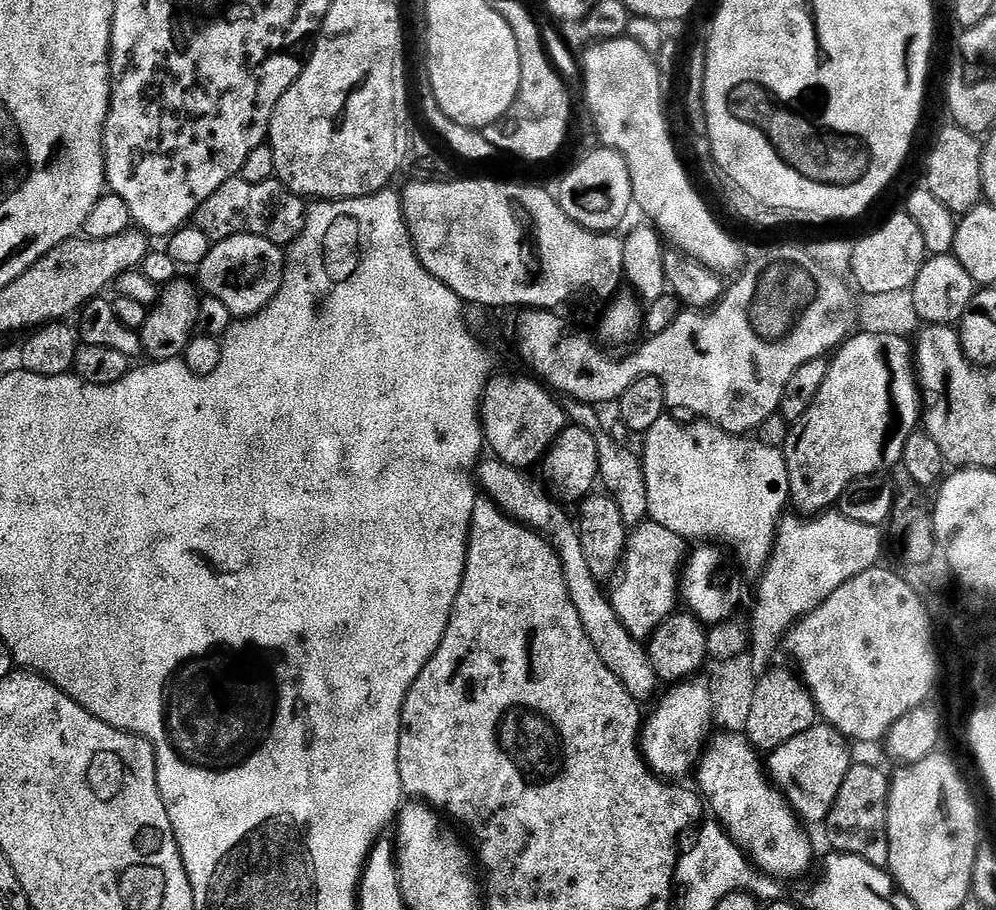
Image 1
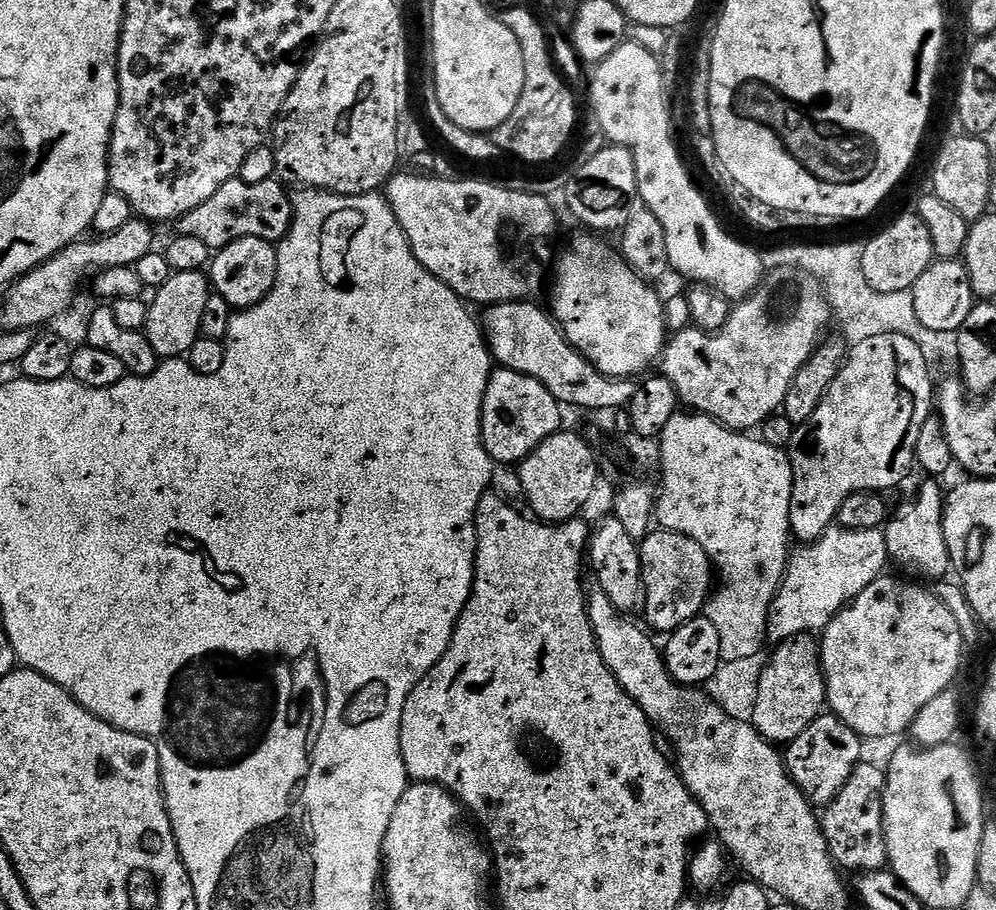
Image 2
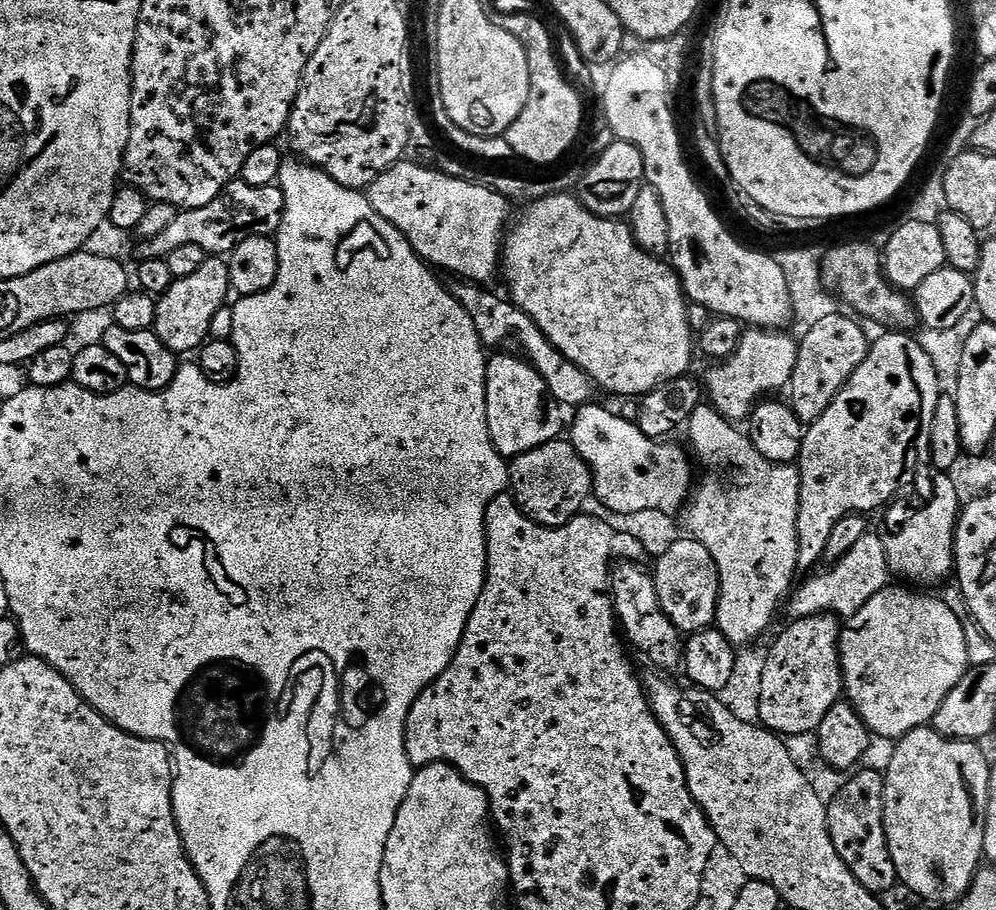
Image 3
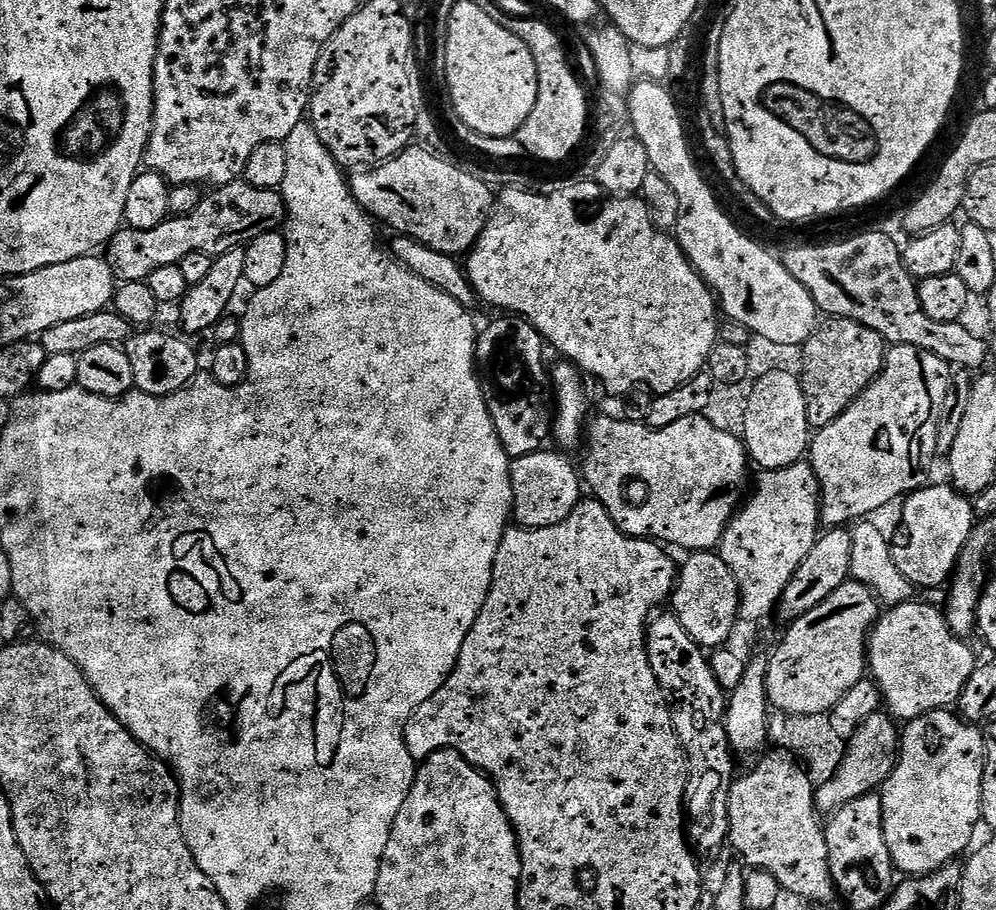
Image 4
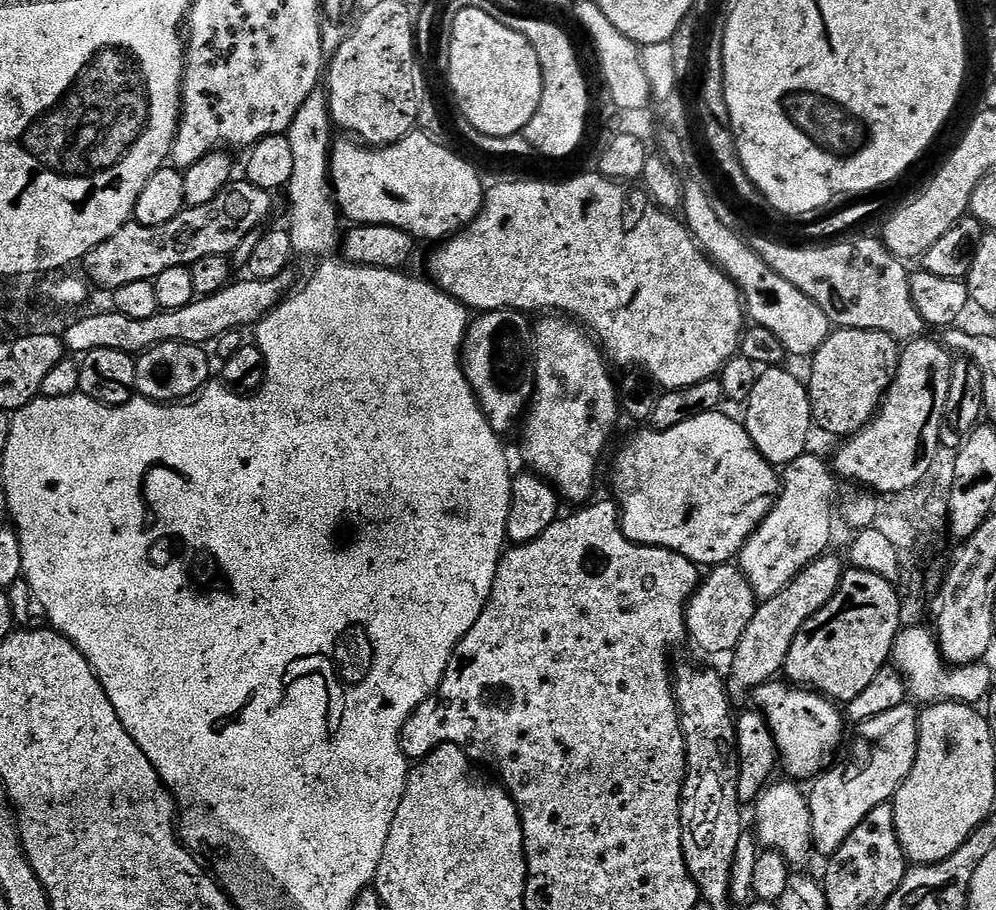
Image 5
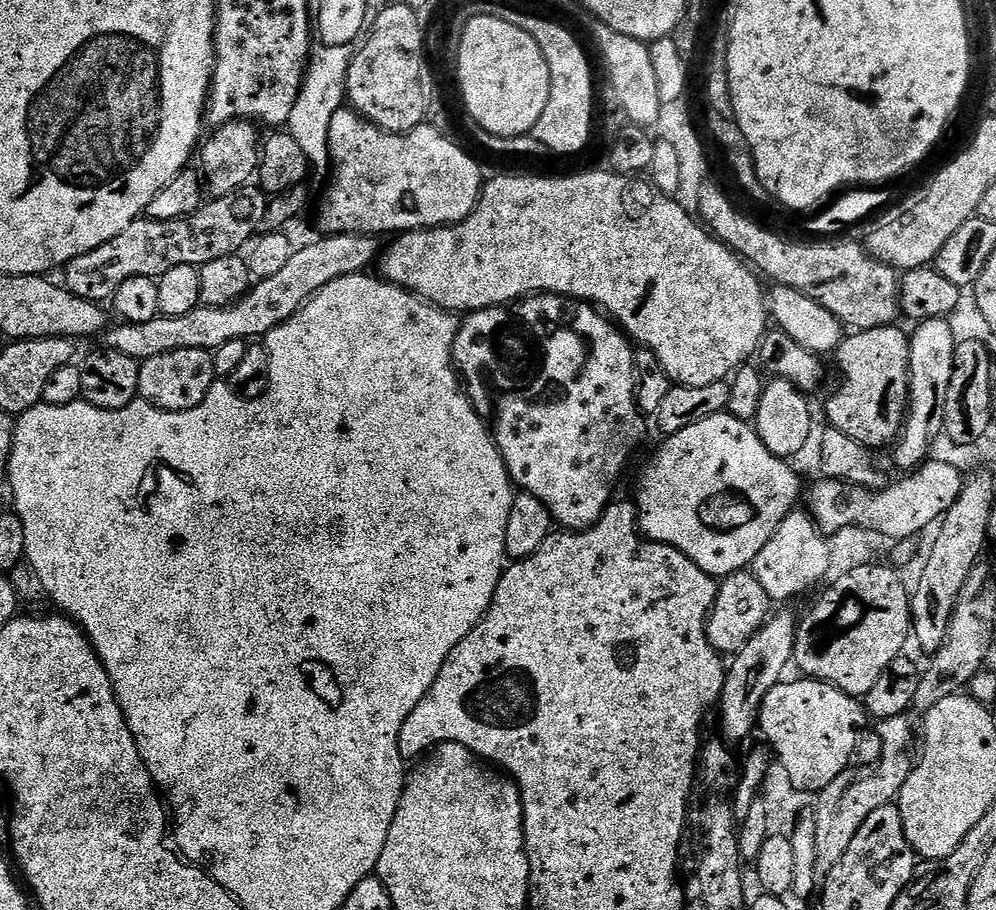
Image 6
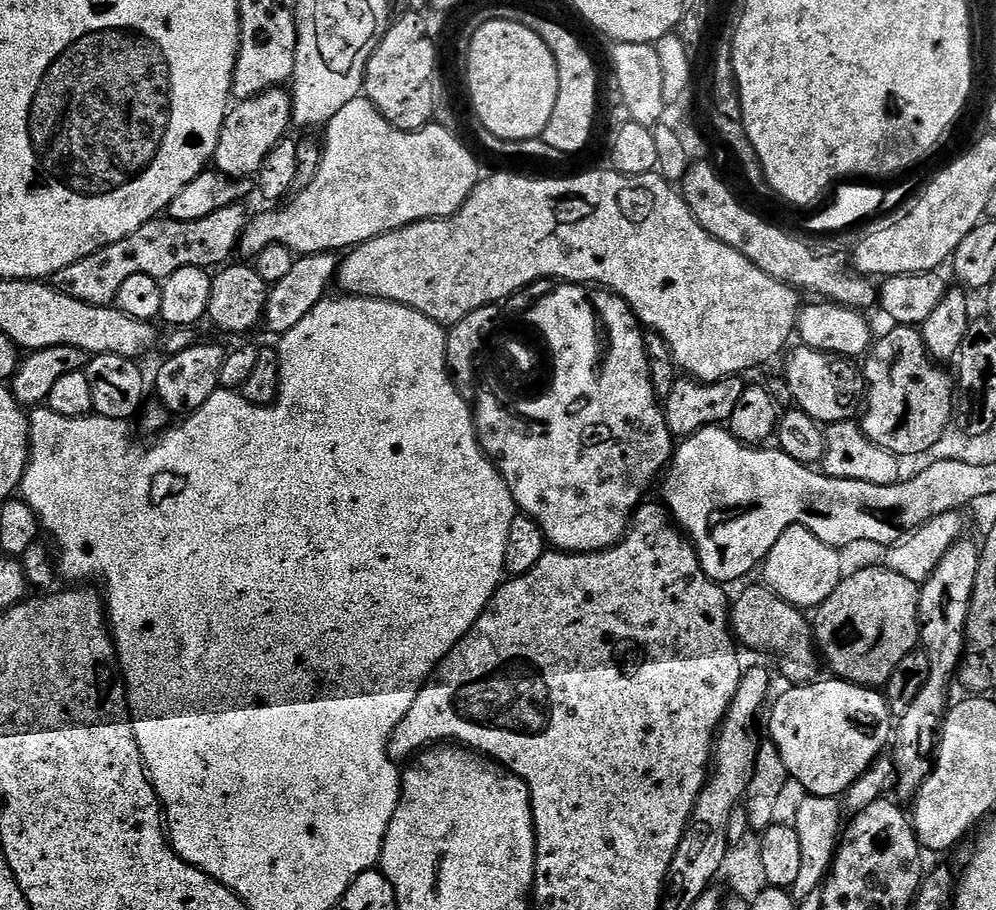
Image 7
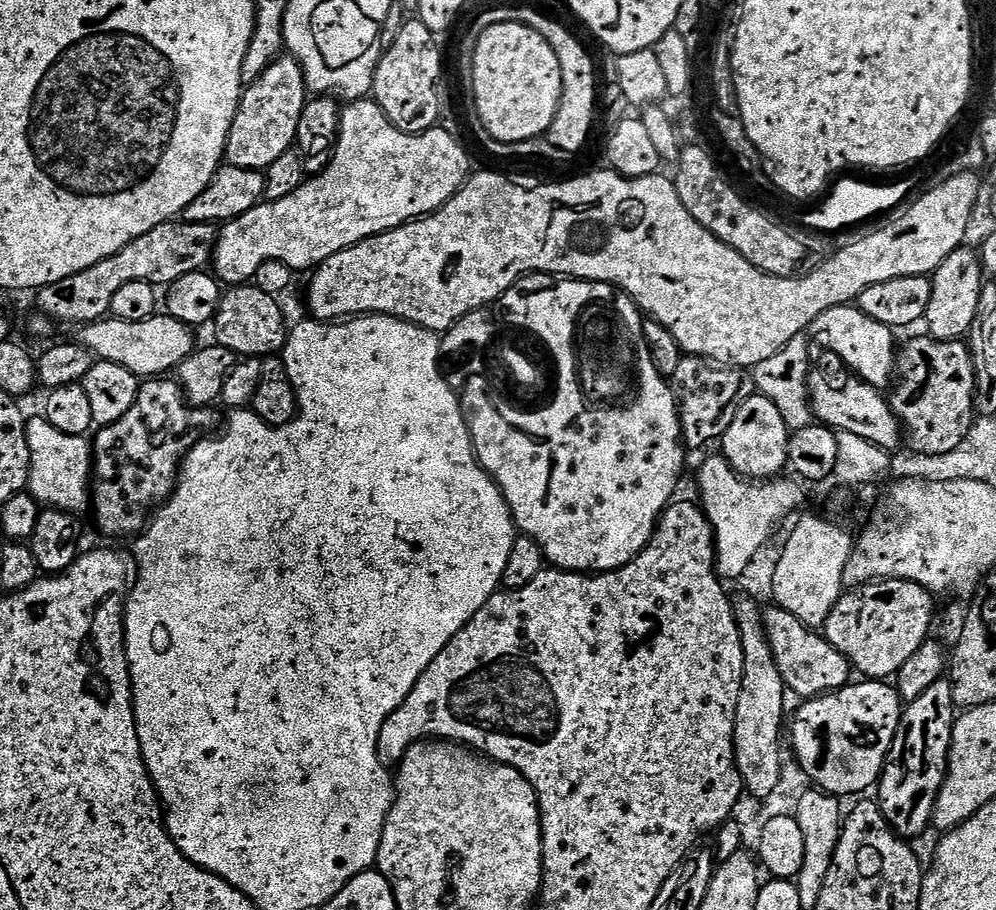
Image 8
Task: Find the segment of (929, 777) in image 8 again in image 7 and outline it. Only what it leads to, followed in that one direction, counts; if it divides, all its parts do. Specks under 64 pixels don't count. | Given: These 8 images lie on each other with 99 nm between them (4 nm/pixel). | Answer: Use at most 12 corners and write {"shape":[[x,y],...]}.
{"shape":[[961,538],[920,585],[930,678],[894,724],[894,792],[932,773],[978,574]]}

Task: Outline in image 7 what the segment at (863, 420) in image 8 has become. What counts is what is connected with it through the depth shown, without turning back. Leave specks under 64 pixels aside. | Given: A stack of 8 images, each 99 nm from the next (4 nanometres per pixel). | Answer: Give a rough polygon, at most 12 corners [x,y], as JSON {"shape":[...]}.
{"shape":[[831,352],[783,360],[795,407],[821,426],[847,421],[861,369]]}

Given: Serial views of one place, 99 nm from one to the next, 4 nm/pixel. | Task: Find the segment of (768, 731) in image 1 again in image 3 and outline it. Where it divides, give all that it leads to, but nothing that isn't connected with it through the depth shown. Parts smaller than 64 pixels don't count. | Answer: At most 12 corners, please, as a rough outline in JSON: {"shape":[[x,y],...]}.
{"shape":[[791,621],[771,641],[759,723],[815,733],[841,703],[841,621]]}

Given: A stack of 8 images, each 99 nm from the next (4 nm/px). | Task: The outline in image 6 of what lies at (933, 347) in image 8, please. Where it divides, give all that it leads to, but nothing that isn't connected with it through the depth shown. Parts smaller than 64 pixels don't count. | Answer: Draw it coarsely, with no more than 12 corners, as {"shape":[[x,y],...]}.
{"shape":[[900,326],[845,335],[827,423],[868,450],[906,419]]}

